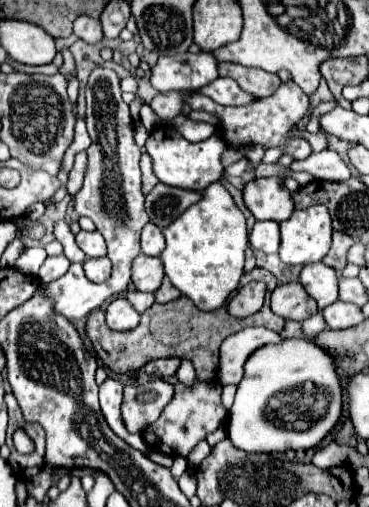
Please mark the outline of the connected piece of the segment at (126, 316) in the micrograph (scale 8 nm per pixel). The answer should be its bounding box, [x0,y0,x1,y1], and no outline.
[105,296,139,332]

